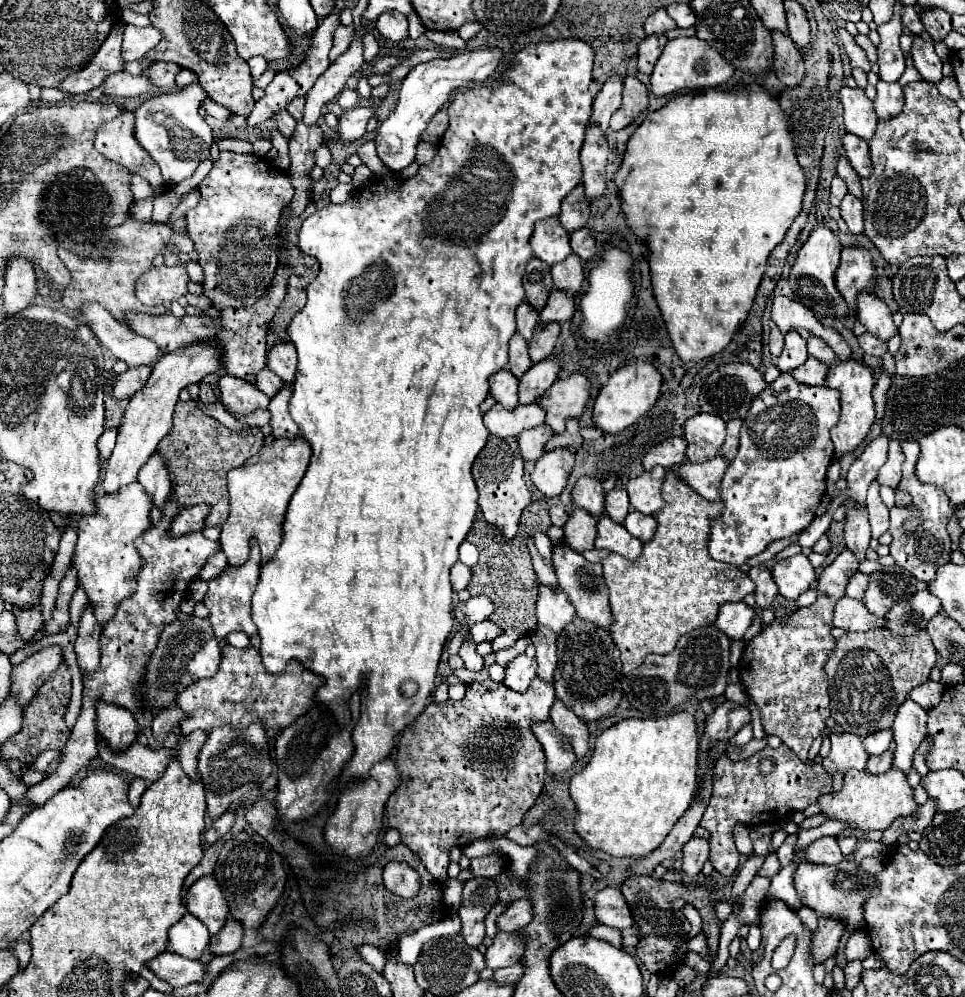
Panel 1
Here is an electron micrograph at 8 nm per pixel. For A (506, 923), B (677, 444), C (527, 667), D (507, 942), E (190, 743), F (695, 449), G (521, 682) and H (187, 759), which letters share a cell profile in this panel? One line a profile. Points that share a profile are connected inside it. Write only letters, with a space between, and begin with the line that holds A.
A
B
C G
D
E H
F

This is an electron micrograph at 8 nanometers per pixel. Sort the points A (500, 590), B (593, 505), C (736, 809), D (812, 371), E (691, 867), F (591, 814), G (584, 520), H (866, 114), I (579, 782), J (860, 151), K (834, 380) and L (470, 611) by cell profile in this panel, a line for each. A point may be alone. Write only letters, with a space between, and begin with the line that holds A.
A
B
C
D
E
F I
G
H
J
K
L

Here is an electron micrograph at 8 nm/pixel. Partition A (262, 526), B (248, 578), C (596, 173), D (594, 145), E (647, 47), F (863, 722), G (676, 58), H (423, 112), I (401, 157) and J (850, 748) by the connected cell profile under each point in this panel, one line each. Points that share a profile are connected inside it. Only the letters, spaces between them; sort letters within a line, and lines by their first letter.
A
B
C D
E
F
G
H I
J

